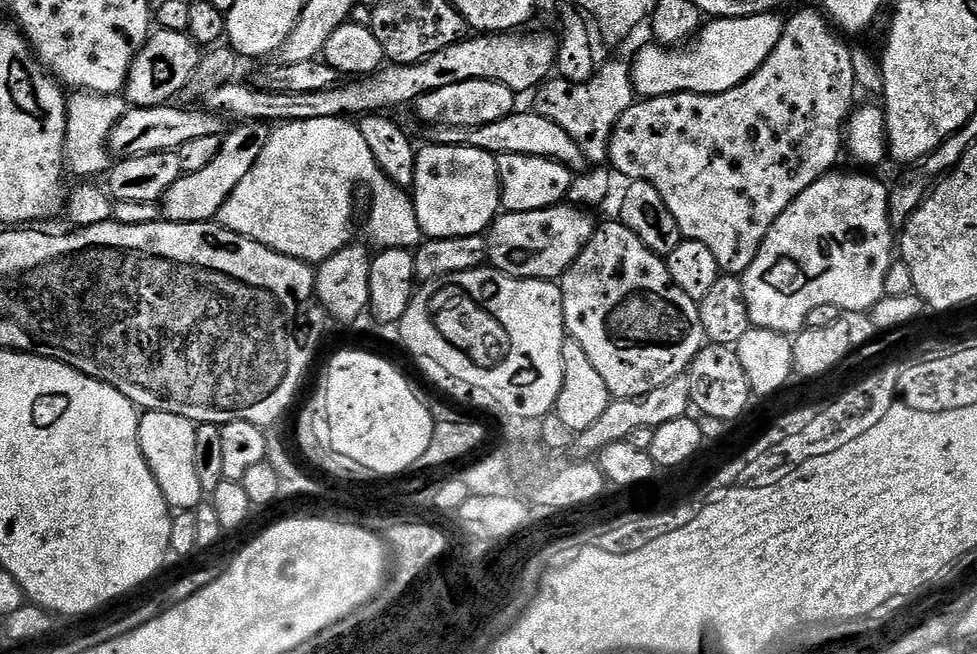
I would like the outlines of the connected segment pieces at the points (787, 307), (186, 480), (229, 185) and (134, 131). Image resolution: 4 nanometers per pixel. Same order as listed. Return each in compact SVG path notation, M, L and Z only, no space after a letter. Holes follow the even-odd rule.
M840 171L827 172L825 176L818 178L818 182L814 182L814 186L806 186L806 190L802 190L802 194L798 194L798 198L794 198L794 202L790 202L790 206L786 206L786 210L782 210L782 214L778 214L774 226L770 226L770 230L758 250L754 262L750 262L750 266L740 276L742 294L746 298L746 314L750 314L751 327L795 334L807 325L810 310L815 310L818 306L827 304L838 306L841 313L844 314L848 314L848 312L868 314L885 297L886 270L890 270L890 266L894 263L894 226L888 217L889 185L884 185L882 181L875 180L872 176L863 176L860 172Z
M145 411L140 416L138 442L144 461L148 464L158 490L166 498L169 509L193 510L205 499L202 486L198 486L198 470L194 470L194 438L196 426L193 420L182 418L178 414Z
M240 122L235 125L236 129L229 131L221 139L218 155L214 162L206 166L206 170L194 170L185 172L170 186L164 194L163 200L159 201L163 219L171 224L203 224L212 222L219 217L220 208L230 198L234 186L254 170L254 162L258 162L258 154L268 141L269 125L264 122ZM232 132L232 133L231 133Z
M171 103L159 104L153 108L129 107L124 117L114 126L106 145L113 161L129 160L135 156L174 152L186 146L193 138L223 137L226 132L225 121L219 115L207 110L198 112L190 108L172 108Z

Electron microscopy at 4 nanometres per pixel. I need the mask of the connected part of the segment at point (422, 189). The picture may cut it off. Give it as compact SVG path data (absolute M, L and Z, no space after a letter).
M429 143L427 147L421 147L417 151L414 182L410 189L414 214L418 218L421 233L430 240L484 236L502 212L496 156L486 150L469 148L467 144Z

